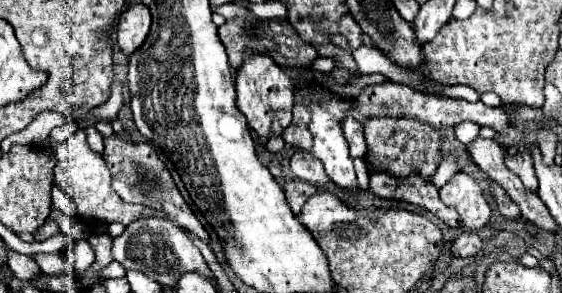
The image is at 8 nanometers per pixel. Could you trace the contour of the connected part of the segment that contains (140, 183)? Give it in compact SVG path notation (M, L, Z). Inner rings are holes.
M109 136L103 140L105 144L105 152L103 152L103 158L107 162L107 168L111 170L111 184L113 184L113 190L129 204L145 204L149 208L155 208L155 210L163 210L169 220L173 220L175 224L187 228L191 234L197 234L201 240L209 242L209 236L205 232L205 228L201 226L201 222L195 218L193 210L187 206L187 202L183 200L183 196L179 194L165 162L159 158L155 146L151 144L145 144L145 142L139 142L139 144L133 144L125 138L119 138L119 136Z

